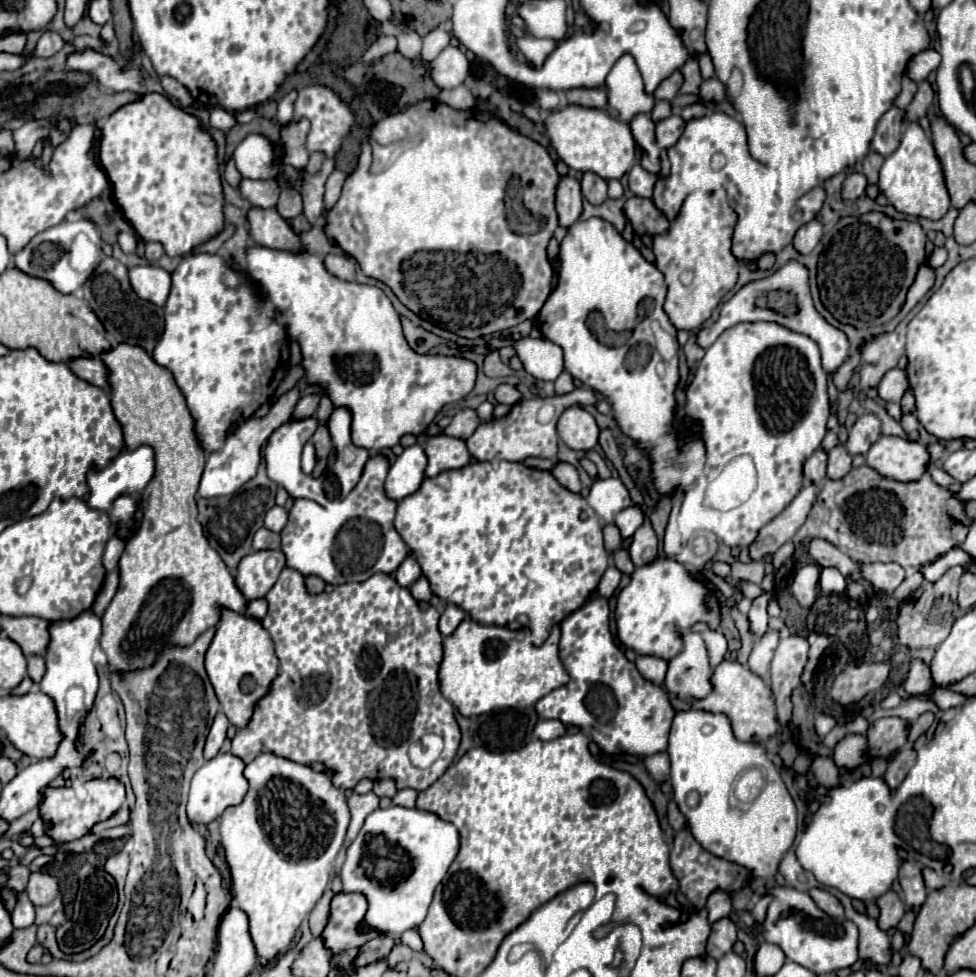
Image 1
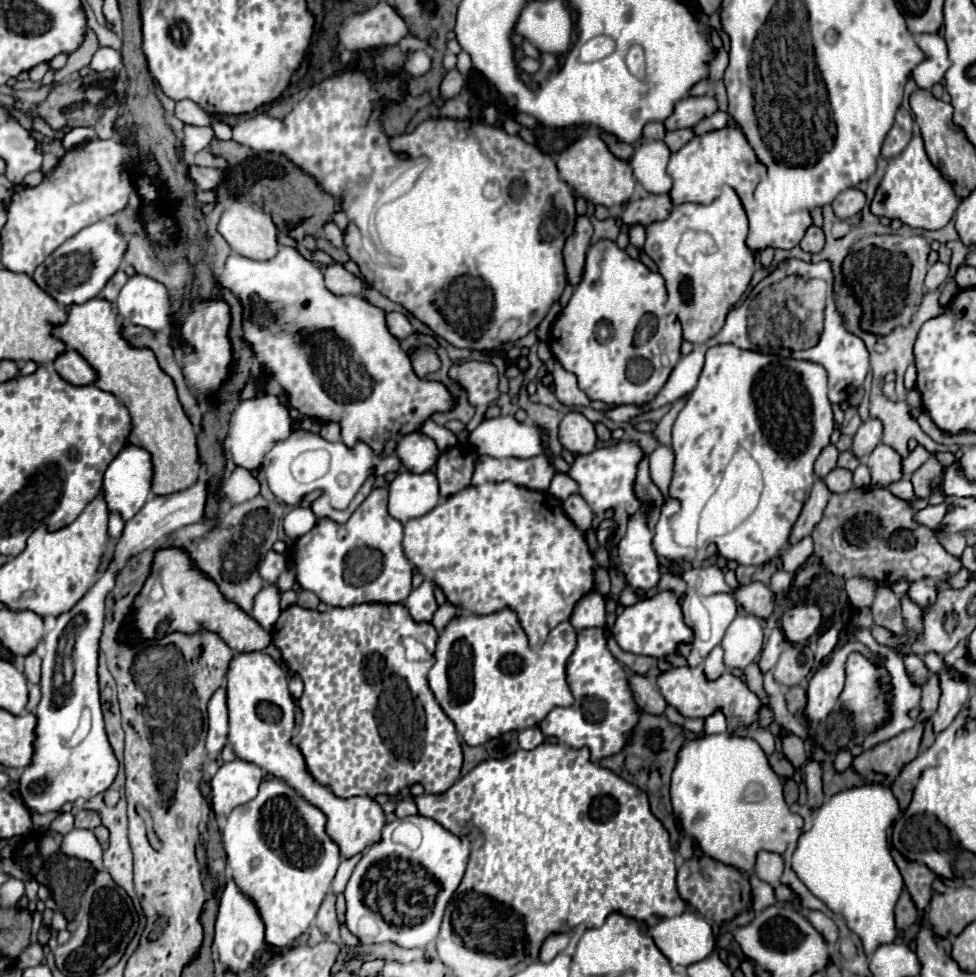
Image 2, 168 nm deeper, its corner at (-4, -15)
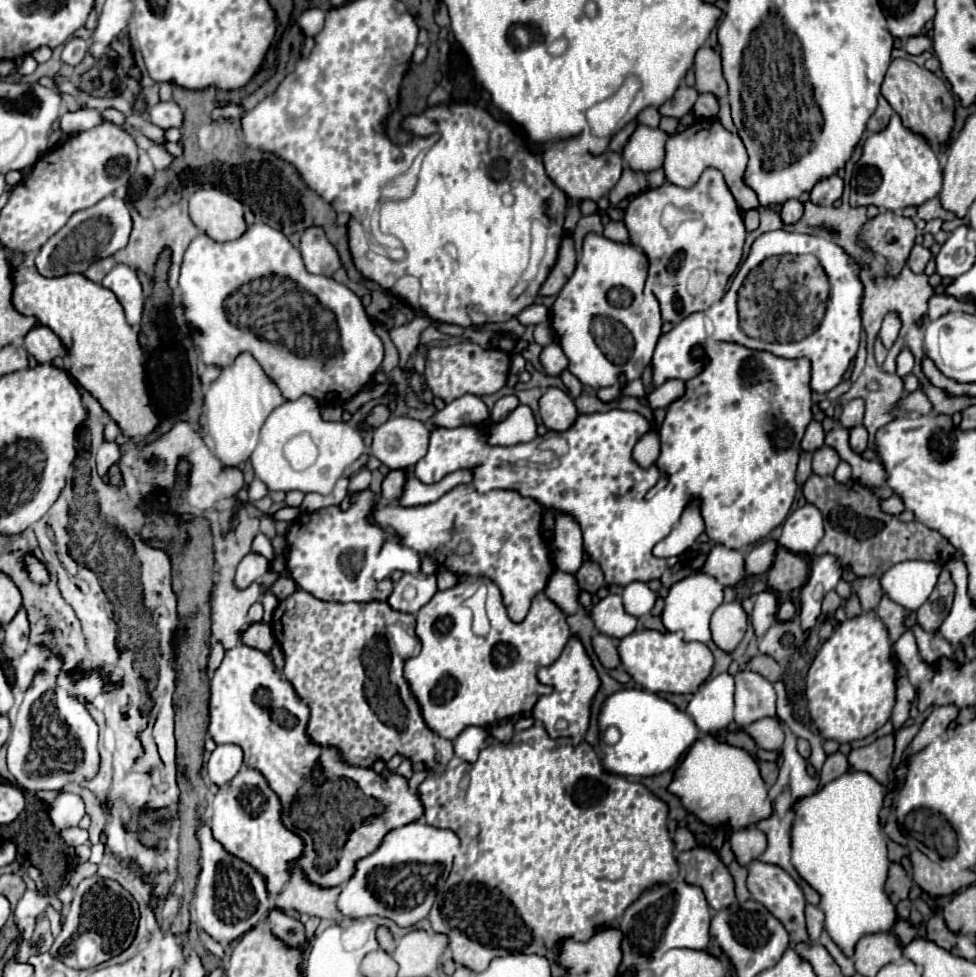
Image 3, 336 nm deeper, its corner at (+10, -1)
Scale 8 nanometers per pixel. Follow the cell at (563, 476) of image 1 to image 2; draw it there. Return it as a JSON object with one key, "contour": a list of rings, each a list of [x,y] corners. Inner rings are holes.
{"contour":[[[571,494],[565,502],[563,502],[563,510],[567,514],[567,518],[583,532],[587,534],[591,524],[593,524],[593,512],[591,508],[587,508],[587,502],[579,496],[579,494]]]}

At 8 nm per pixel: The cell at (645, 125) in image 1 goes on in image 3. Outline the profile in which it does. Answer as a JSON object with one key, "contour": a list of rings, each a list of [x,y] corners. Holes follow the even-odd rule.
{"contour":[[[645,108],[645,110],[637,116],[637,122],[639,122],[639,124],[653,126],[653,128],[659,124],[659,120],[661,120],[661,114],[659,114],[657,108]]]}

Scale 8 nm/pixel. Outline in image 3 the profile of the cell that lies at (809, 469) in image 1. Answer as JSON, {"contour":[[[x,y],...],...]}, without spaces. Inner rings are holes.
{"contour":[[[813,420],[813,422],[807,426],[807,432],[805,432],[803,442],[801,442],[801,450],[805,450],[805,452],[815,452],[815,450],[819,450],[819,448],[823,446],[823,438],[825,438],[825,432],[823,432],[821,424]]]}

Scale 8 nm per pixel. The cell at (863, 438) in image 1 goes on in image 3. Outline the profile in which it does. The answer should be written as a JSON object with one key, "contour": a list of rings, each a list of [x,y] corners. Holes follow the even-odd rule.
{"contour":[[[857,398],[843,406],[843,414],[841,414],[839,422],[843,428],[851,430],[853,426],[859,426],[863,422],[863,414],[865,414],[865,402],[861,398]]]}

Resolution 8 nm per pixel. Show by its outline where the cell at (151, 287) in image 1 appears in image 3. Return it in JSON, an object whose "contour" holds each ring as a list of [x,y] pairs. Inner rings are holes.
{"contour":[[[117,264],[101,282],[105,288],[113,290],[121,306],[125,308],[127,322],[133,328],[139,328],[141,324],[141,314],[143,314],[143,286],[135,274],[133,268],[127,264]]]}

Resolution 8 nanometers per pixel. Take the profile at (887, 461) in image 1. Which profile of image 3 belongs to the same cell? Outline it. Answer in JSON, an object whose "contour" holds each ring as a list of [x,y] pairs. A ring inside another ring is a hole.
{"contour":[[[855,426],[851,428],[851,450],[857,454],[863,454],[869,444],[869,434],[865,426]]]}

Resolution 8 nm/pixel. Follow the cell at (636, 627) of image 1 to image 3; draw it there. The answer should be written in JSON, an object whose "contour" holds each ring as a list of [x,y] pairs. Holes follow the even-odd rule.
{"contour":[[[609,594],[609,596],[601,598],[593,606],[591,618],[599,632],[603,632],[615,640],[621,640],[639,628],[639,618],[631,616],[623,608],[623,600],[619,594]]]}

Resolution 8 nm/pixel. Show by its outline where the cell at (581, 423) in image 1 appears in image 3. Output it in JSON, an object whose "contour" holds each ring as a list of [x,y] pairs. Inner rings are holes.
{"contour":[[[549,388],[541,396],[539,412],[541,412],[543,424],[553,432],[569,430],[569,426],[573,426],[573,422],[579,416],[573,398],[559,388]]]}

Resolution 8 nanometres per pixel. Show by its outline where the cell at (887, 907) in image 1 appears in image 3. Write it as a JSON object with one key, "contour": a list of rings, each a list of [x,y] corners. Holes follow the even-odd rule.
{"contour":[[[891,864],[889,878],[887,878],[887,884],[885,884],[885,892],[887,892],[887,896],[893,904],[897,904],[899,900],[905,900],[909,896],[909,884],[911,884],[911,880],[907,878],[903,866]]]}

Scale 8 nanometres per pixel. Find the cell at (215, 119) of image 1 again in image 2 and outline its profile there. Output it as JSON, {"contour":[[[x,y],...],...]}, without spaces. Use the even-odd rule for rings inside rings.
{"contour":[[[185,124],[181,130],[181,142],[183,142],[185,156],[193,156],[199,150],[207,148],[211,140],[213,140],[213,128],[201,128],[201,126]]]}

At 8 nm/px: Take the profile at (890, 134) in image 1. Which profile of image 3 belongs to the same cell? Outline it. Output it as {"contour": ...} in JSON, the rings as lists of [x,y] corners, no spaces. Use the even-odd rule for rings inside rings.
{"contour":[[[881,96],[881,98],[879,98],[879,106],[877,106],[875,114],[873,114],[873,116],[869,118],[869,122],[867,122],[867,130],[869,130],[869,132],[885,130],[885,126],[889,124],[891,114],[893,114],[893,108],[891,108],[891,106],[889,106],[889,102]]]}

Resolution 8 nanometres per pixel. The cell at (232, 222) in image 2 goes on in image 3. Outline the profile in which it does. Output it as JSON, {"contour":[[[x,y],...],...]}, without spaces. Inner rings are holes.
{"contour":[[[215,188],[195,192],[189,198],[189,214],[193,224],[217,242],[237,240],[247,230],[243,204]]]}

